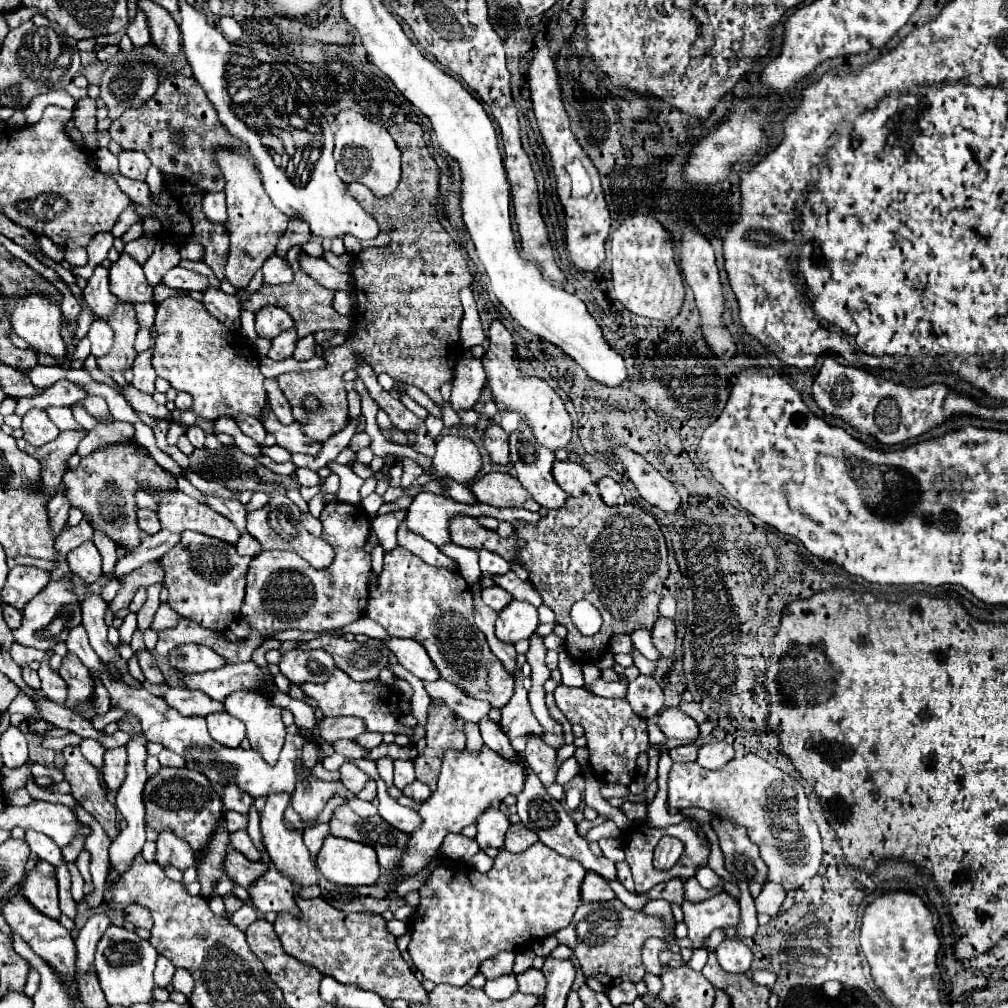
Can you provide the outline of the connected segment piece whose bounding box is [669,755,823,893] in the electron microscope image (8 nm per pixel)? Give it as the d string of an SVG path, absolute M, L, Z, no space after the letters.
M757 755L735 757L717 771L707 771L695 761L673 763L669 771L669 803L679 809L701 807L709 813L721 813L747 827L769 869L767 881L785 885L787 893L801 889L819 871L823 859L821 837L801 783Z

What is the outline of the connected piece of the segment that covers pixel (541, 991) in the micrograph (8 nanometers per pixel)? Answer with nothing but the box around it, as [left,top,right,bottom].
[517,969,545,1003]

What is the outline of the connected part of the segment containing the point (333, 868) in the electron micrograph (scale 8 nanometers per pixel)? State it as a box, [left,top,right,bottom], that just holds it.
[317,835,381,885]

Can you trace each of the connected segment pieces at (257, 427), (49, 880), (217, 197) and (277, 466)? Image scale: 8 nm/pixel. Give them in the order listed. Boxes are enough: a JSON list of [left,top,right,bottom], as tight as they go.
[[233,417,265,443],[21,861,75,929],[203,191,227,223],[256,455,297,476]]

